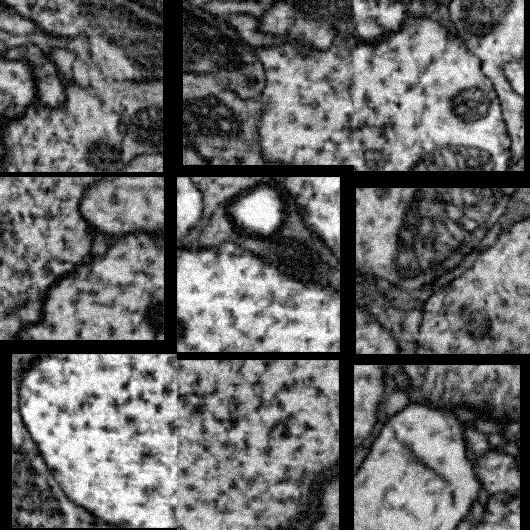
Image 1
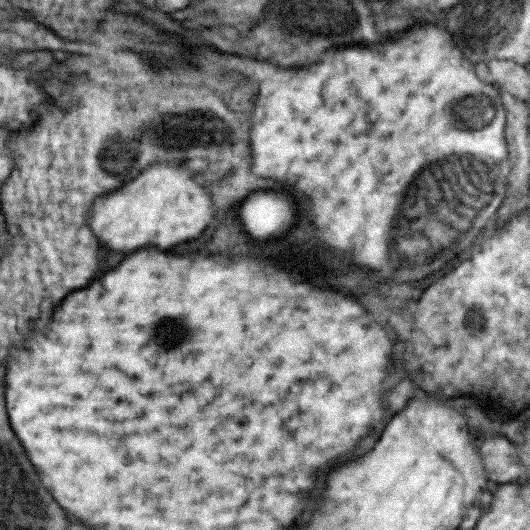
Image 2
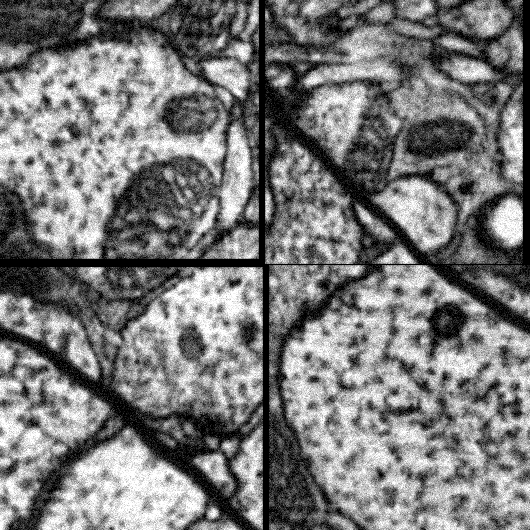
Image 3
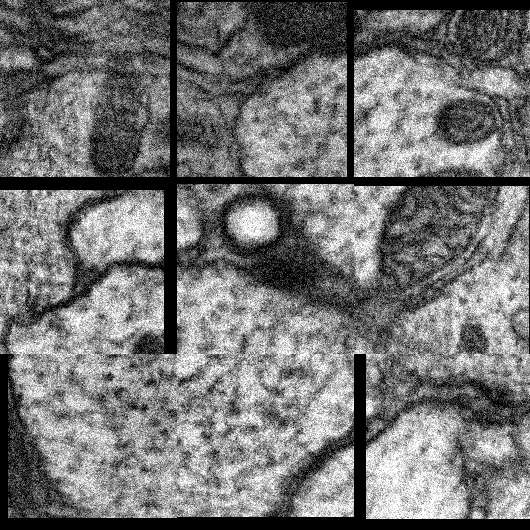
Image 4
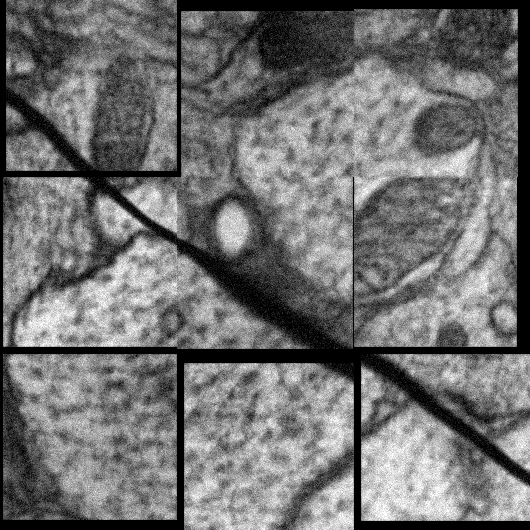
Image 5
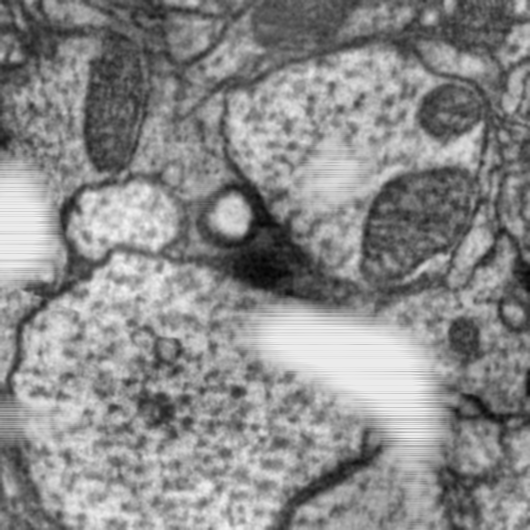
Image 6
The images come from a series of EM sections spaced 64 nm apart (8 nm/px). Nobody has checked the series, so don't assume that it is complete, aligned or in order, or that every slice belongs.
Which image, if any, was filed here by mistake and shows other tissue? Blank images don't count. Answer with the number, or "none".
none

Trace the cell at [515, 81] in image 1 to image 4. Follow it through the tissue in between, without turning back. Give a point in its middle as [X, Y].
[498, 83]

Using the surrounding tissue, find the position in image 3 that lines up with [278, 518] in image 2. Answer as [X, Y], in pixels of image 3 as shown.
[21, 509]

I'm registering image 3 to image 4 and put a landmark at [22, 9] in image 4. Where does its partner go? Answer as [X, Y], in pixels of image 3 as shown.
[273, 23]

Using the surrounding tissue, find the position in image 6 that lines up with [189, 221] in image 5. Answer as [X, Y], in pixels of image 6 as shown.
[186, 214]

